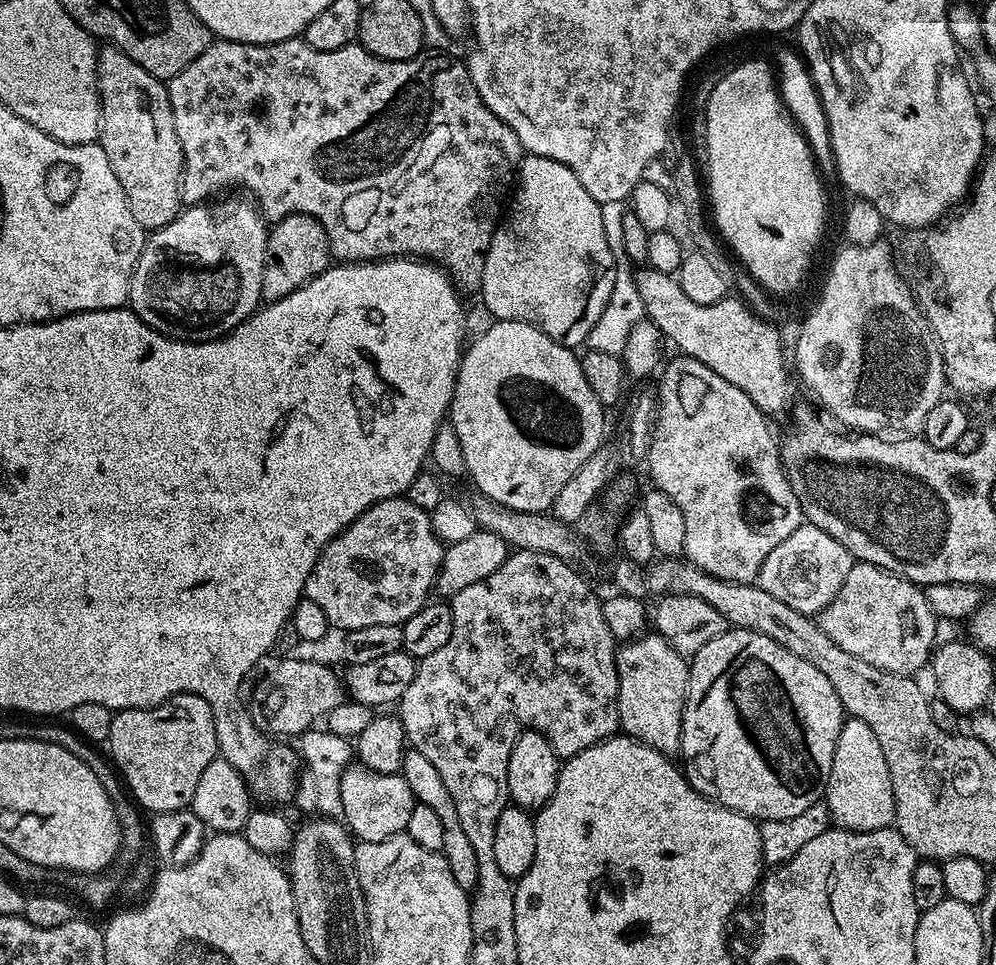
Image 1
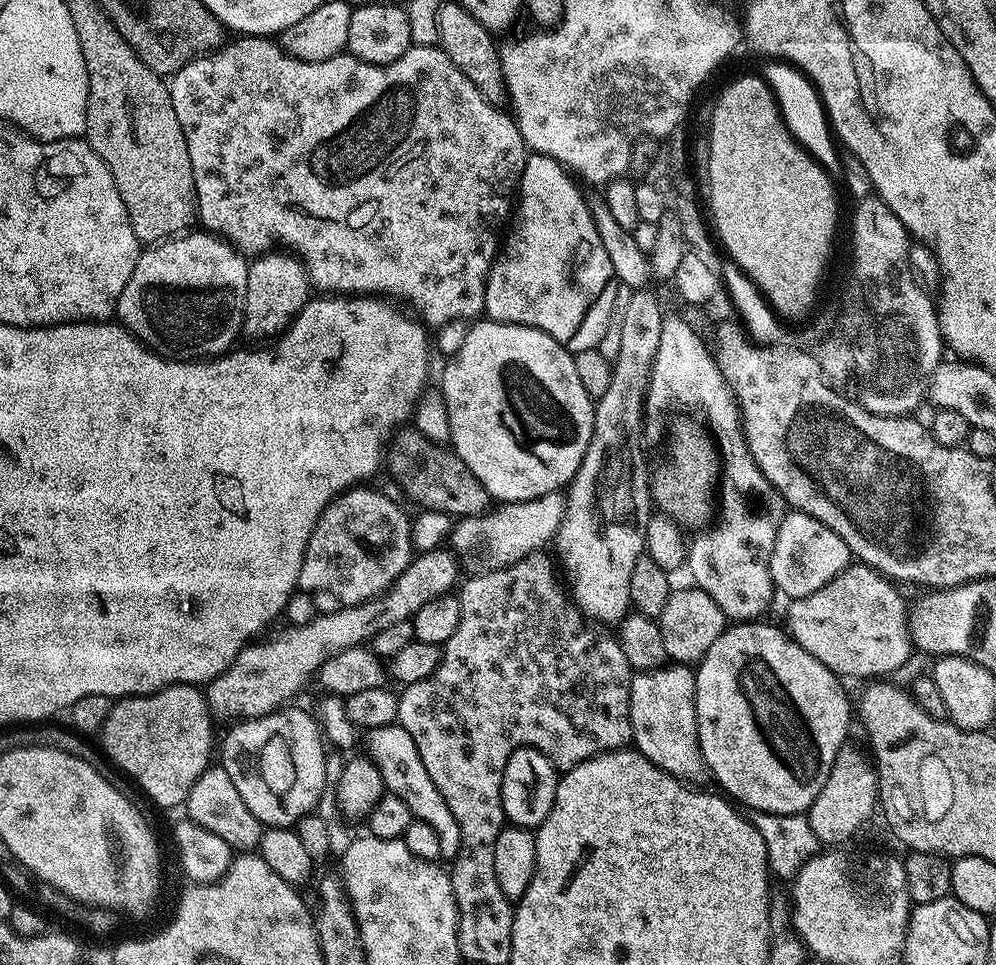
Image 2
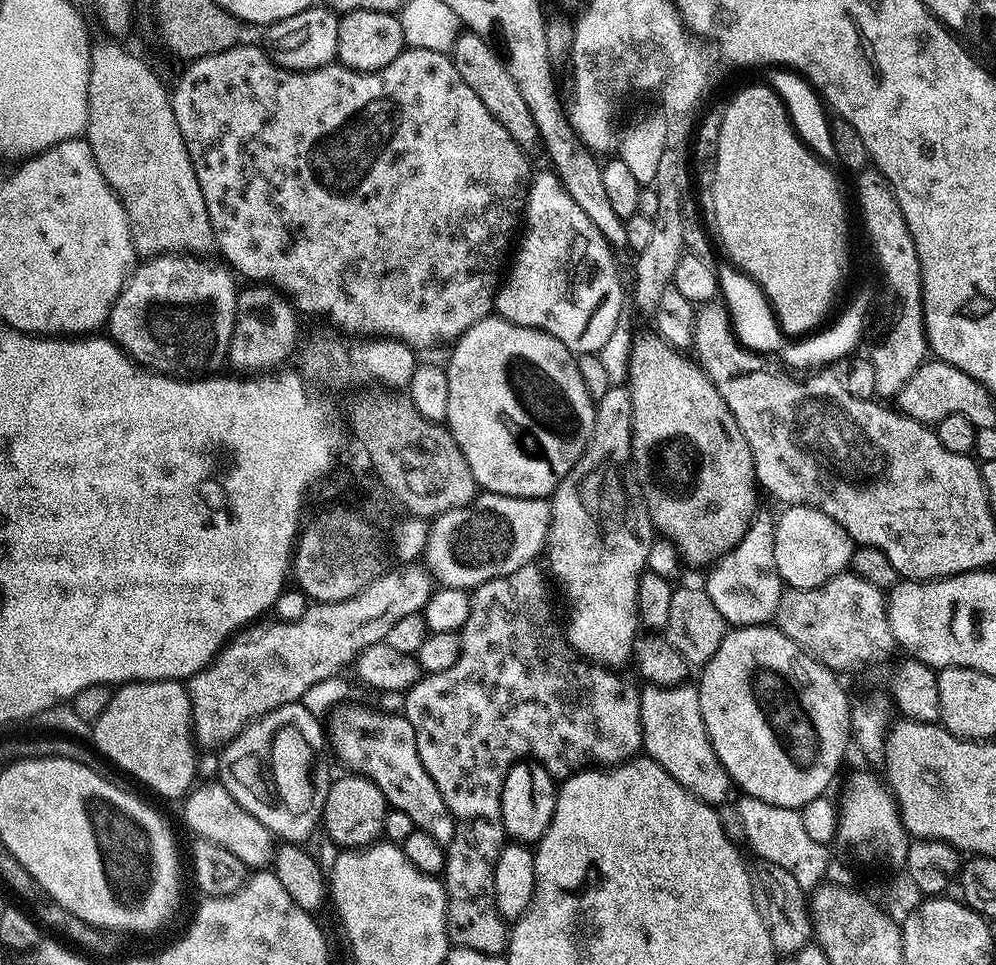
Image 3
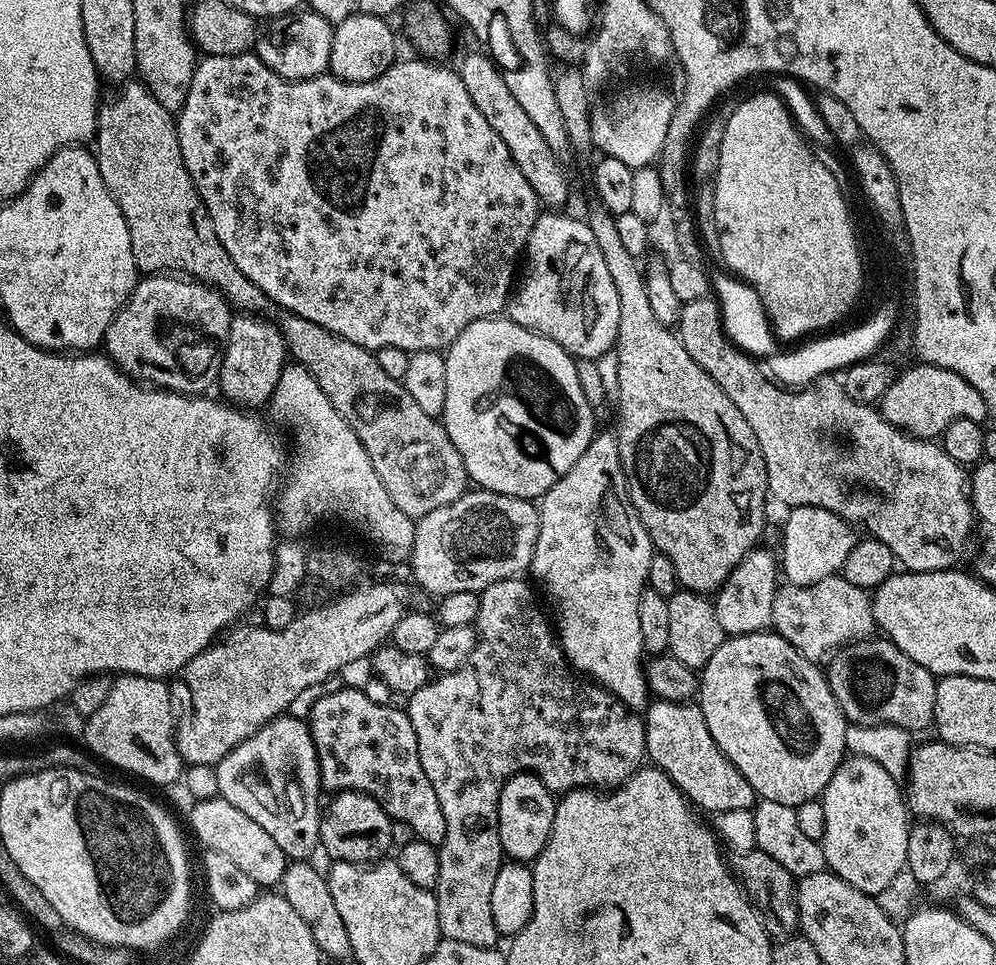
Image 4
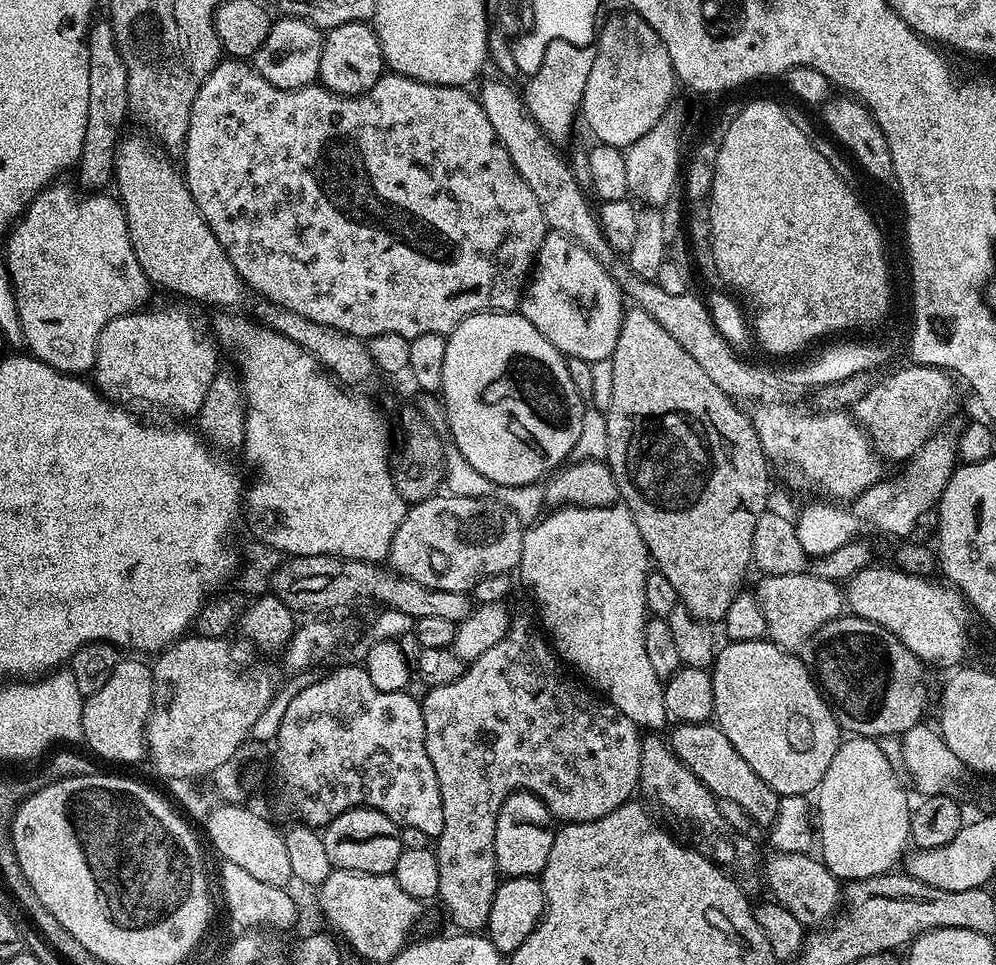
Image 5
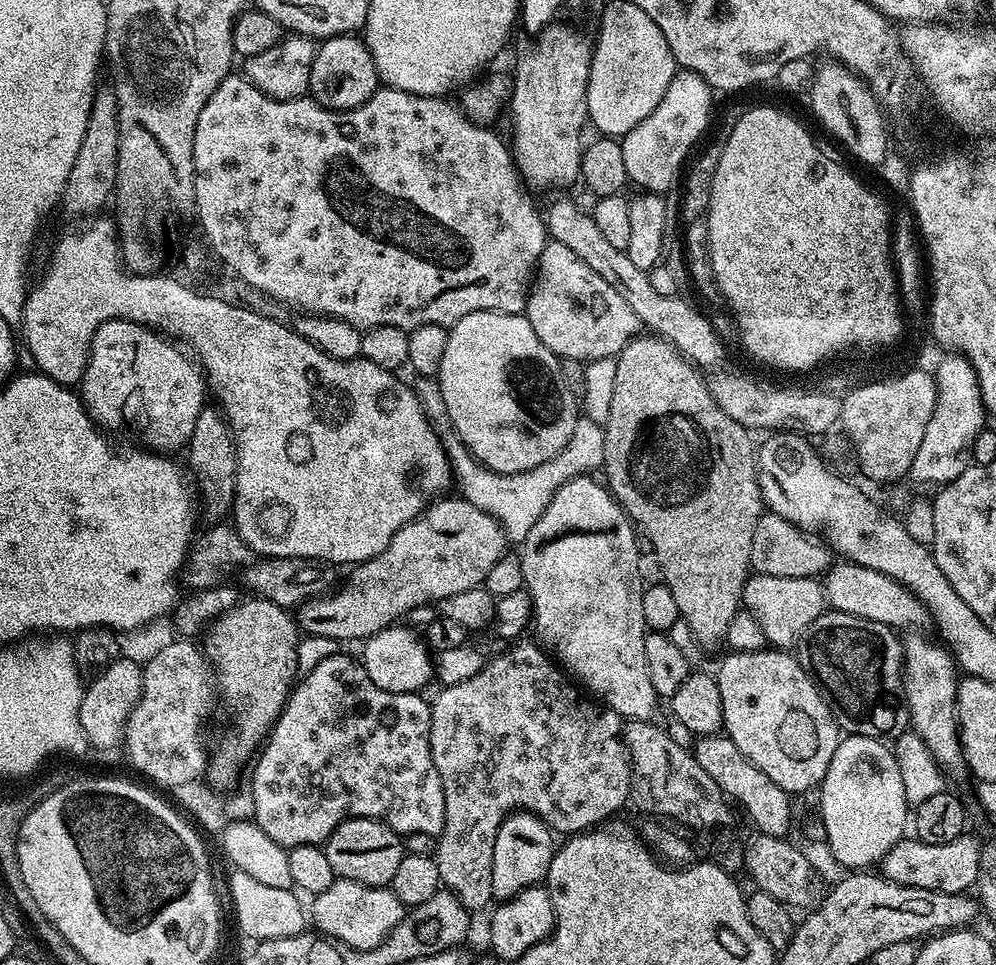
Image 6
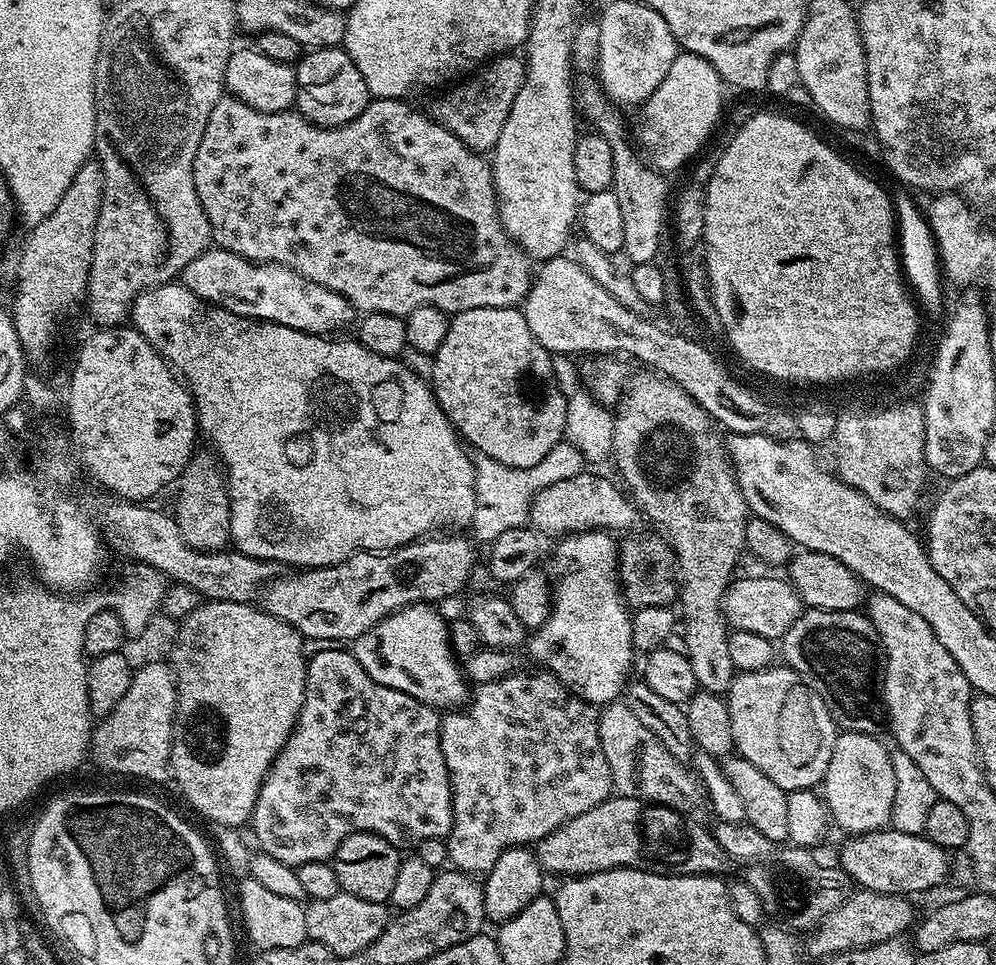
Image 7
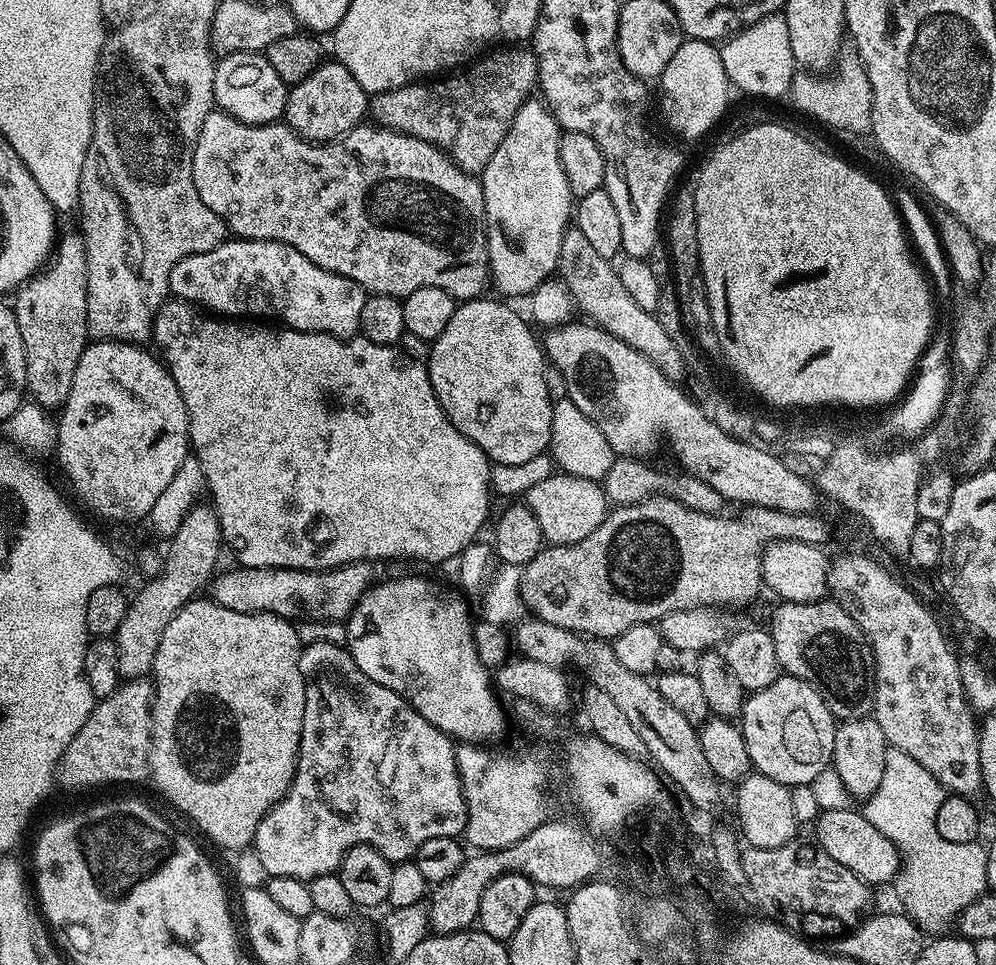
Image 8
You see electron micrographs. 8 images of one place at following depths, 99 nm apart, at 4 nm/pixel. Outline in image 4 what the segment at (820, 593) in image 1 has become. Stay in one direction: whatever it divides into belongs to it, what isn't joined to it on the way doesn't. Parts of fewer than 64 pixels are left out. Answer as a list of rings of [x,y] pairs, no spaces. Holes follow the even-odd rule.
[[[802,506],[792,508],[789,513],[784,520],[784,545],[778,551],[783,579],[789,584],[810,586],[814,582],[822,582],[822,578],[837,575],[858,541],[857,529],[825,508]]]

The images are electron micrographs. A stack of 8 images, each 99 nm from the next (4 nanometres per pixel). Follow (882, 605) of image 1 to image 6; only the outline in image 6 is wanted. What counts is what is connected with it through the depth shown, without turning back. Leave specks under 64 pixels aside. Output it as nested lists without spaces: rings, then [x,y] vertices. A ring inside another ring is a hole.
[[[749,575],[744,584],[742,604],[755,616],[758,626],[762,626],[762,631],[766,633],[769,645],[776,650],[791,649],[801,634],[826,610],[824,585],[813,577]]]

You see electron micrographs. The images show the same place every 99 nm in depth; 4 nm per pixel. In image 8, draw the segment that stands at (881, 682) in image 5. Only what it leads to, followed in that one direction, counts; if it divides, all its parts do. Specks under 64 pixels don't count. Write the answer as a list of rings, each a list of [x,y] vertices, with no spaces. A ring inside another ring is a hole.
[[[831,598],[814,602],[786,600],[777,605],[770,631],[781,669],[814,686],[837,721],[871,717],[876,693],[876,659],[854,618]]]

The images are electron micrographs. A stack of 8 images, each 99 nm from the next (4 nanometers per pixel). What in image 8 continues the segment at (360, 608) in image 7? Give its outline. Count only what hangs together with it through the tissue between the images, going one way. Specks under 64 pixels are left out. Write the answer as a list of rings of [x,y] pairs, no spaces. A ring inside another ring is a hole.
[[[367,560],[318,572],[305,572],[302,568],[236,566],[233,572],[217,571],[211,577],[206,592],[218,606],[239,612],[269,612],[290,621],[295,621],[296,616],[304,616],[300,618],[312,622],[344,622],[365,592],[377,583],[376,568],[375,563]]]

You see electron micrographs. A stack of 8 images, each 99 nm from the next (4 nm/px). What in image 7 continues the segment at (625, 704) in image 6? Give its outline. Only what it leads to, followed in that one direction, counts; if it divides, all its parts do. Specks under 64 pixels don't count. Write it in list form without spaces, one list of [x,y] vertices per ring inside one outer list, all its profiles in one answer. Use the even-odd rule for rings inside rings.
[[[604,530],[575,532],[572,535],[565,535],[563,539],[557,543],[561,544],[556,548],[556,568],[558,571],[564,573],[561,574],[560,581],[558,581],[557,584],[555,581],[552,609],[546,618],[546,622],[541,628],[535,629],[526,640],[526,649],[528,648],[529,654],[540,663],[537,665],[539,665],[541,669],[554,673],[574,695],[581,696],[586,703],[595,704],[597,706],[611,704],[612,701],[621,699],[622,693],[625,691],[626,685],[630,680],[628,671],[632,668],[632,656],[634,657],[634,649],[632,646],[632,617],[630,615],[629,605],[624,599],[622,585],[618,579],[618,544],[617,541],[612,541],[610,537],[612,536]]]

